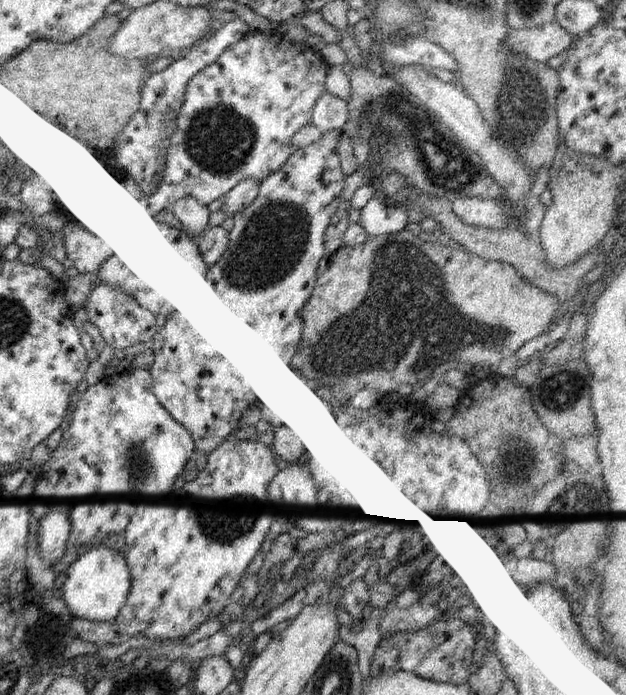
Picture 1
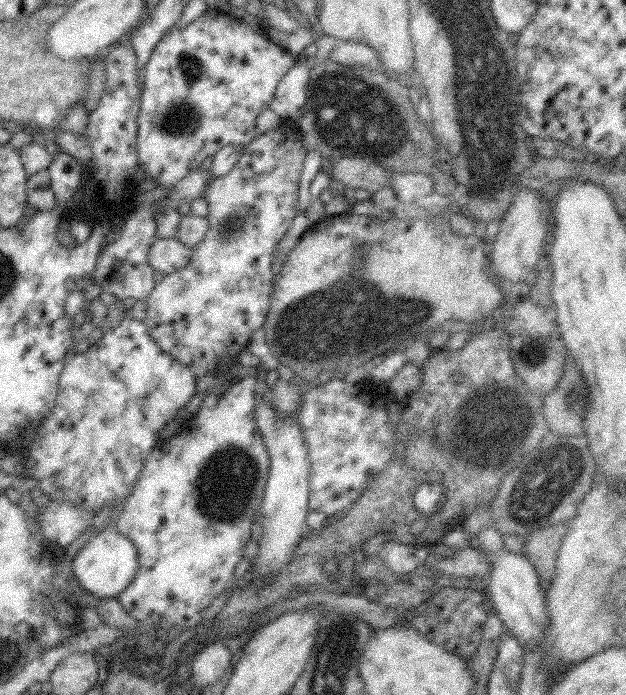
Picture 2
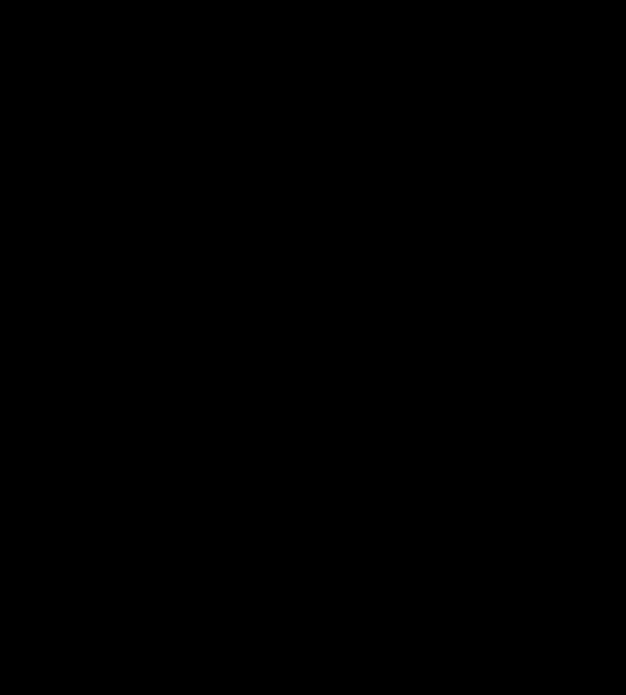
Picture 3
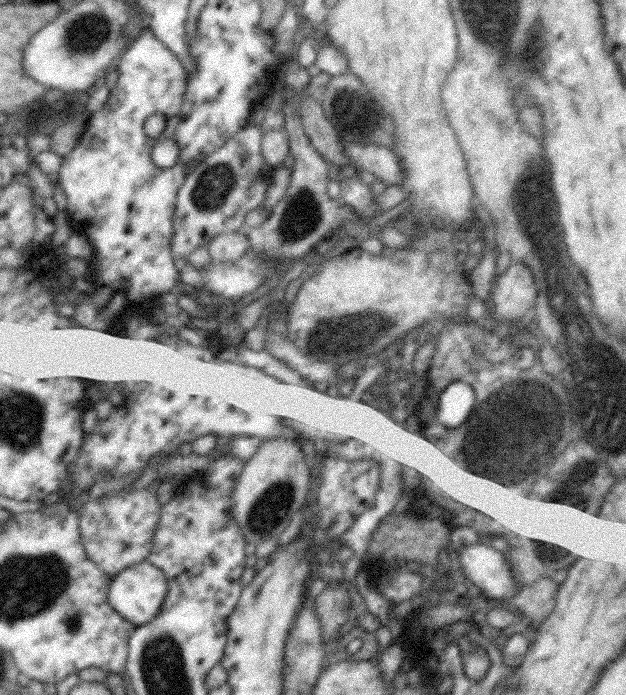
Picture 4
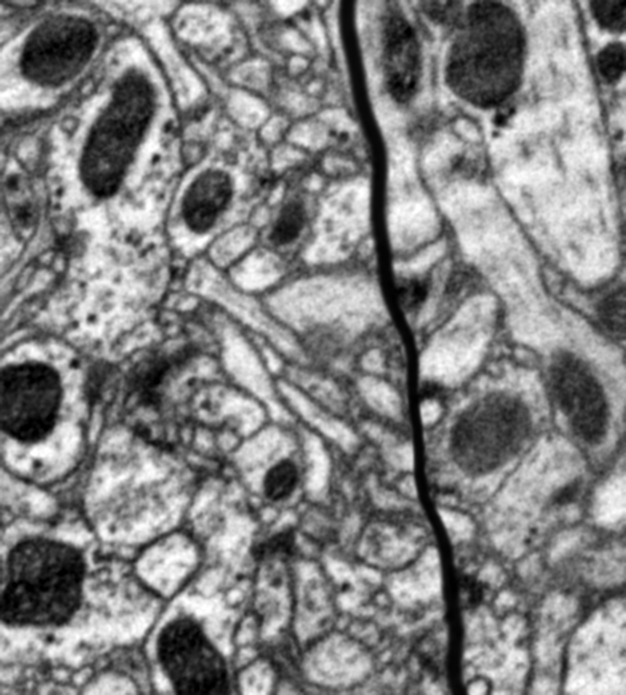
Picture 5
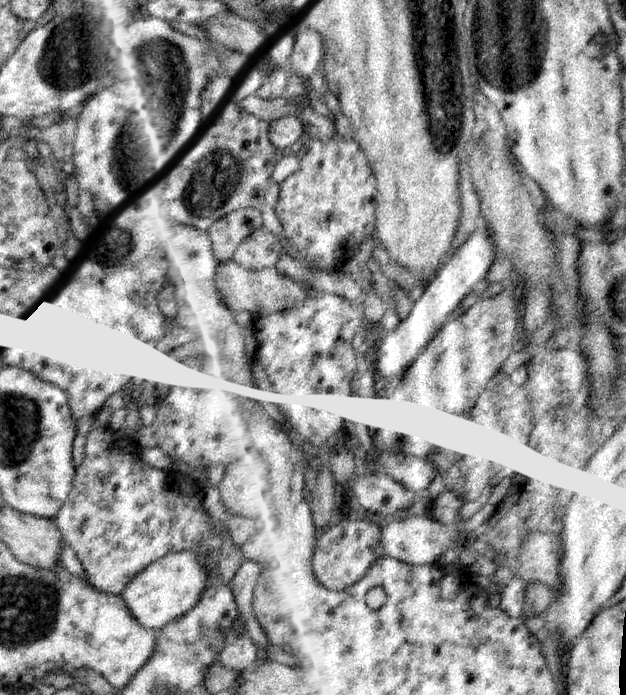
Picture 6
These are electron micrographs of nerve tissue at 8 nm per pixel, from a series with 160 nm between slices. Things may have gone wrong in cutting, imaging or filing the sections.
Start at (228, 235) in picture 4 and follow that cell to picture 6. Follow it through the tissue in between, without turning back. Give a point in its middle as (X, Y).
(225, 236)

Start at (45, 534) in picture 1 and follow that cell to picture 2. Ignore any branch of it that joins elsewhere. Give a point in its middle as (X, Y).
(62, 523)

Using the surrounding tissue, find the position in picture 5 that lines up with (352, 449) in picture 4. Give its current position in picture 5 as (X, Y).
(365, 422)

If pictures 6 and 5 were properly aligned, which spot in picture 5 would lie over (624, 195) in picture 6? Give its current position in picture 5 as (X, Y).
(602, 207)

